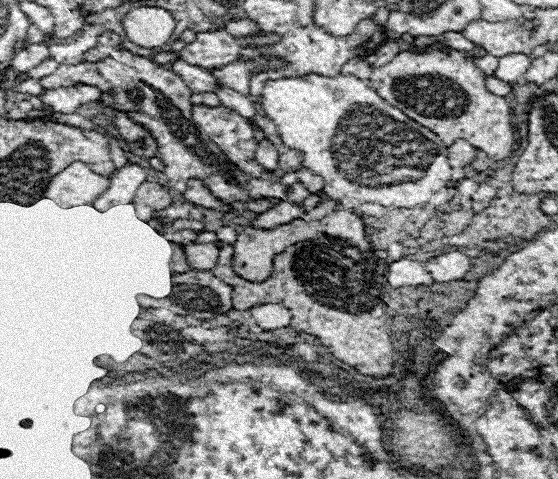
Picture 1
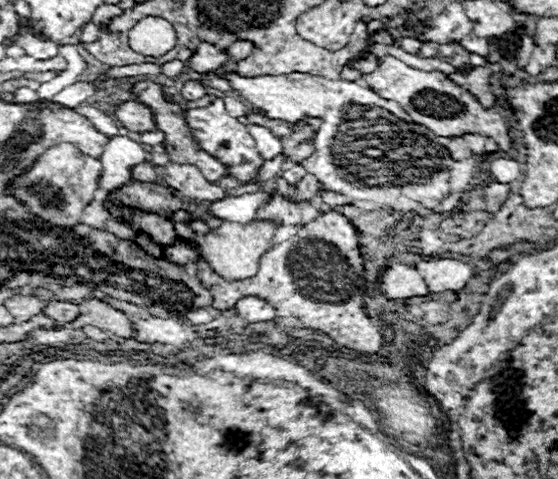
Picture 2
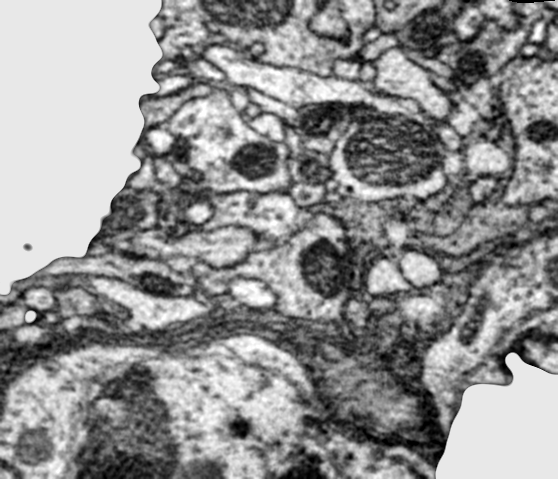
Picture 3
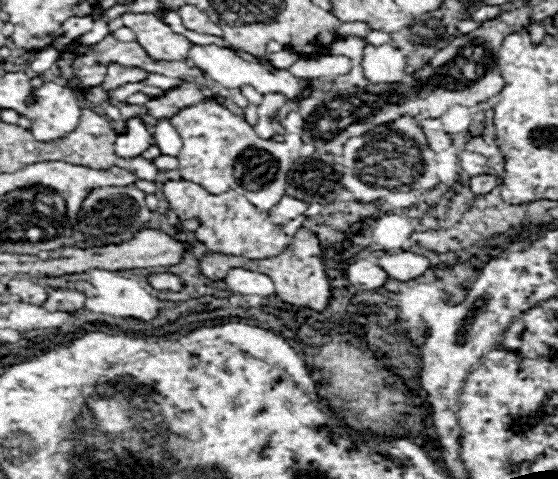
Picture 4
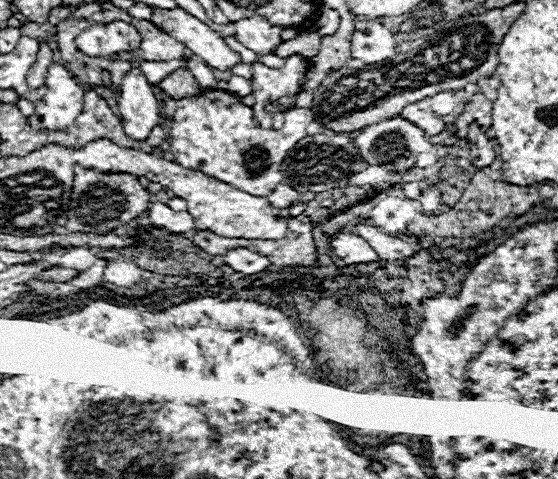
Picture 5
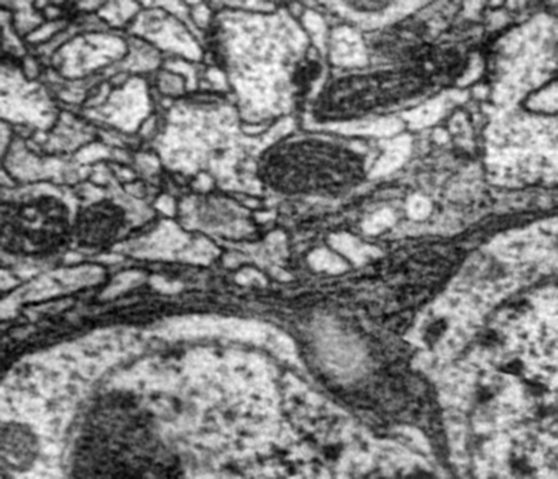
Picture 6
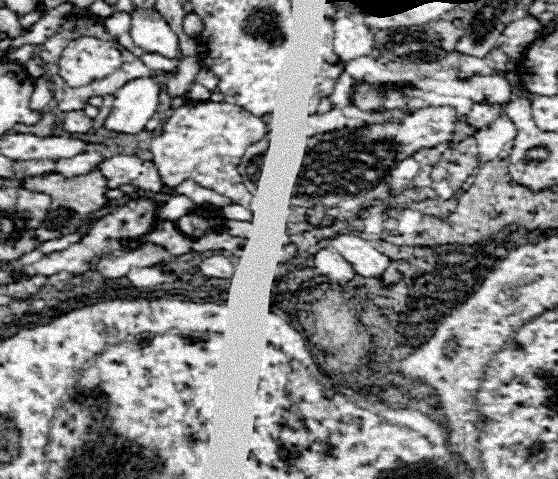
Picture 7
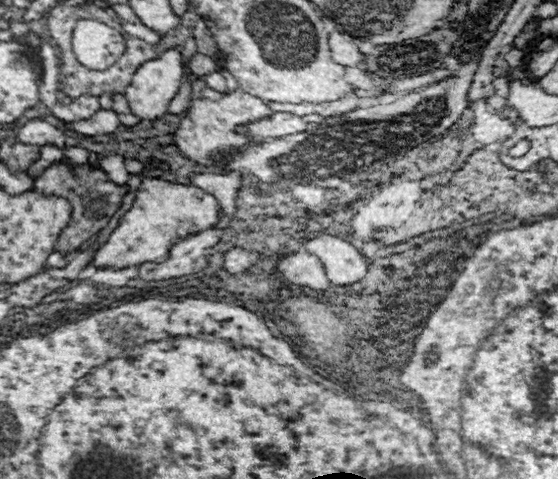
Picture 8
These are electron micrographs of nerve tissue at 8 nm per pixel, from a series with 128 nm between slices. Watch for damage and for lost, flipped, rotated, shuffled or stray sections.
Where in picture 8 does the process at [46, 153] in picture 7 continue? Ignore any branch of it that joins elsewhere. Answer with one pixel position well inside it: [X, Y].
[36, 132]

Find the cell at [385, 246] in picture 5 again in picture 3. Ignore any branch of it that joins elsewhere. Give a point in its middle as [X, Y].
[420, 270]

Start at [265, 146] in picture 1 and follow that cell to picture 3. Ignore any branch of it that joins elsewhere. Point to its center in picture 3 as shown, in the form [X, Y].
[270, 125]

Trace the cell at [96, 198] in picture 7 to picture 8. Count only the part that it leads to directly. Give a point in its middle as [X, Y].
[94, 200]

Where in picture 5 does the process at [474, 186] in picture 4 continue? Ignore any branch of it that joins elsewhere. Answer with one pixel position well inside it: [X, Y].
[482, 152]

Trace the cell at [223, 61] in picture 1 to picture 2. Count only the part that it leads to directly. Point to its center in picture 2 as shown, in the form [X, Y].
[208, 58]

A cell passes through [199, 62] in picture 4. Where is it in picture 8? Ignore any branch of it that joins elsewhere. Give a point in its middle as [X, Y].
[153, 8]

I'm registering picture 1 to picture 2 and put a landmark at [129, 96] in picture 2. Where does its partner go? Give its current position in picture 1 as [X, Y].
[138, 106]

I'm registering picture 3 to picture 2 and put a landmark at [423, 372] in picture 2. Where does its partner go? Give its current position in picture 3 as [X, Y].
[417, 372]

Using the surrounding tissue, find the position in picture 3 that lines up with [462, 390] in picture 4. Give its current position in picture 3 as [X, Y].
[457, 390]

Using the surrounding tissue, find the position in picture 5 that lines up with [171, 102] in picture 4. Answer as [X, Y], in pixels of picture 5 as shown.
[173, 90]

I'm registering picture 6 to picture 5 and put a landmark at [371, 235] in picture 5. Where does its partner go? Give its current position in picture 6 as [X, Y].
[356, 248]

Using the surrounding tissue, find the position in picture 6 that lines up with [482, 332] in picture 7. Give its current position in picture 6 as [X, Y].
[456, 317]

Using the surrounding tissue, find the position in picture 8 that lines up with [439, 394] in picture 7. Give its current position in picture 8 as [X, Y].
[424, 399]

